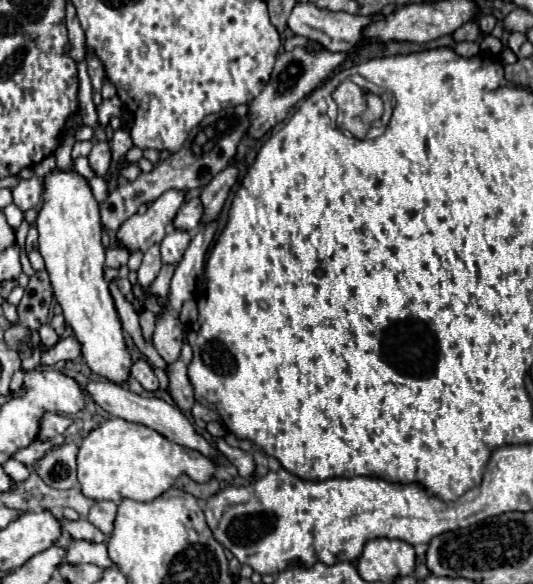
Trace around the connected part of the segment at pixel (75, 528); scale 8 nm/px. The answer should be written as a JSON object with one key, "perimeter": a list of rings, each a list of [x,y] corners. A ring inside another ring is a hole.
{"perimeter":[[[66,518],[60,520],[62,522],[62,528],[66,532],[70,532],[70,536],[74,540],[90,540],[90,542],[106,542],[106,536],[98,530],[98,528],[92,528],[92,524],[88,524],[88,520],[76,520],[76,522],[70,522]]]}

